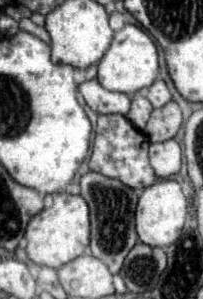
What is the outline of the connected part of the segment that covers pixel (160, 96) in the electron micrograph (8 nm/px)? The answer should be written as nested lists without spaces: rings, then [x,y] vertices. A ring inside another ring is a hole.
[[[156,80],[150,88],[148,88],[148,100],[154,108],[160,108],[164,104],[168,104],[172,100],[172,94],[168,90],[168,86],[164,84],[164,80]]]

